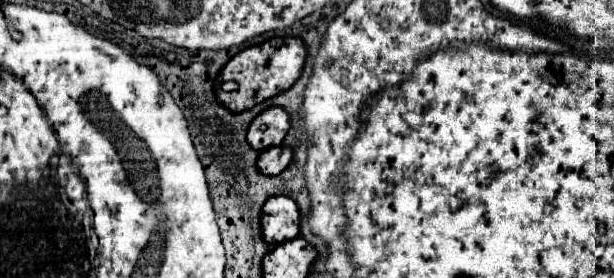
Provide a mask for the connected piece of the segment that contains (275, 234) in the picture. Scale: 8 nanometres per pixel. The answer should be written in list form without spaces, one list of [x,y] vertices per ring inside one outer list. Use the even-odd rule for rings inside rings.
[[[284,195],[268,199],[268,203],[264,203],[262,207],[260,225],[262,225],[262,237],[266,239],[268,245],[278,245],[298,237],[300,215],[296,203]]]

